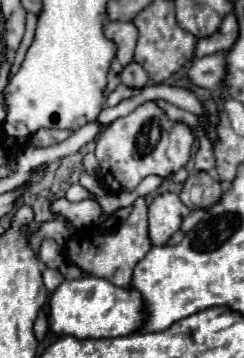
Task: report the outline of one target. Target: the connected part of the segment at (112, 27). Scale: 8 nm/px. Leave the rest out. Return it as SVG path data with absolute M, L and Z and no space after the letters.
M107 22L105 36L117 44L117 60L121 66L133 62L133 52L137 44L137 28L133 22Z

